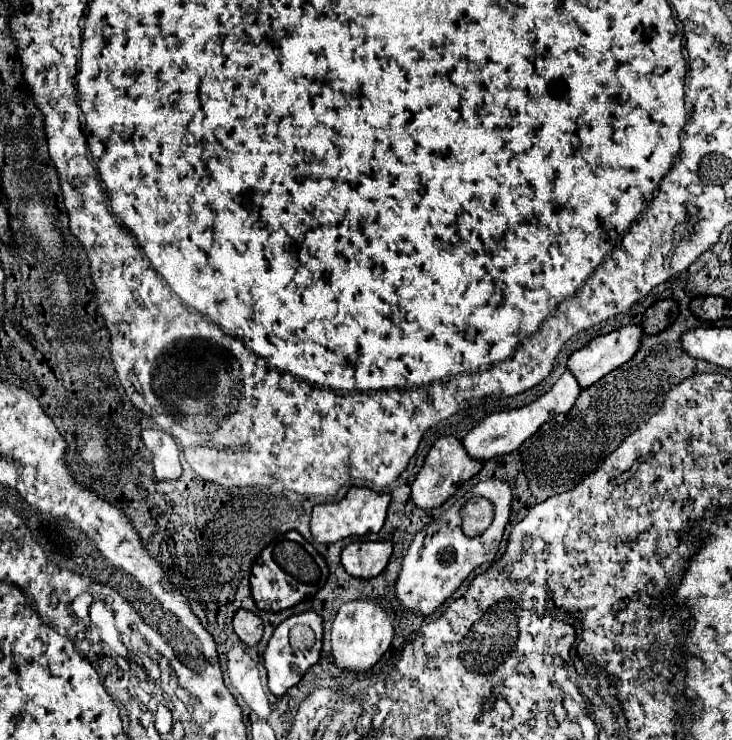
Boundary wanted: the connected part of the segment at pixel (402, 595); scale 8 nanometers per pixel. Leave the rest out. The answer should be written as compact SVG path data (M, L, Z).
M490 478L484 482L478 482L468 494L470 496L484 496L492 500L494 504L494 520L490 528L478 536L478 538L468 538L462 528L460 528L460 516L456 504L448 508L438 520L432 520L428 526L424 526L414 542L410 544L404 560L402 560L402 570L396 580L396 596L402 600L402 608L412 610L416 614L432 614L446 598L454 594L454 590L468 578L472 570L476 570L480 564L494 560L498 546L502 542L504 526L508 524L510 518L510 504L512 504L512 488L508 482L500 478Z

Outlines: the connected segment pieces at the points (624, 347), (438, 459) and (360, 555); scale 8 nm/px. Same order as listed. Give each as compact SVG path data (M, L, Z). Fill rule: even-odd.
M622 326L610 334L598 336L570 356L568 370L576 376L582 388L588 388L608 372L632 360L640 348L642 334L640 326Z
M442 436L438 438L426 460L424 460L424 466L422 470L418 472L416 476L416 482L412 484L412 500L416 506L420 508L438 508L440 504L444 504L450 496L452 496L452 484L462 484L464 480L476 476L480 470L482 470L482 462L480 460L474 460L472 456L468 456L468 452L464 450L464 444L456 438L456 436Z
M352 542L342 550L342 564L356 578L378 576L392 556L392 542Z

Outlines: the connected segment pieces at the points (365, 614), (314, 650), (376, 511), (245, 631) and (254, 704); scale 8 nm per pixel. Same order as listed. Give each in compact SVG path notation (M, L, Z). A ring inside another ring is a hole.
M356 600L344 604L332 624L332 654L342 670L370 670L388 650L394 638L394 618L374 600Z
M302 612L302 614L296 614L296 616L290 616L288 620L284 620L272 634L268 646L266 646L266 652L264 652L264 666L268 670L268 688L274 696L282 696L286 694L292 686L296 686L302 676L306 674L306 670L310 666L314 666L320 658L320 648L322 648L322 618L316 614L316 612ZM296 624L306 624L314 630L316 634L316 642L312 648L306 648L306 650L298 650L298 648L292 648L290 646L290 628L296 626Z
M350 488L344 500L314 506L312 520L310 520L312 536L316 542L332 544L348 536L364 536L368 532L378 532L384 526L388 504L390 504L390 494L374 492L370 488Z
M238 610L234 616L234 632L240 636L240 640L248 646L254 646L262 638L262 620L250 612L250 610Z
M244 646L230 648L226 656L228 656L226 672L228 672L232 686L244 698L244 702L254 710L258 718L266 718L270 714L270 706L268 706L268 698L260 684L256 662L248 656Z

